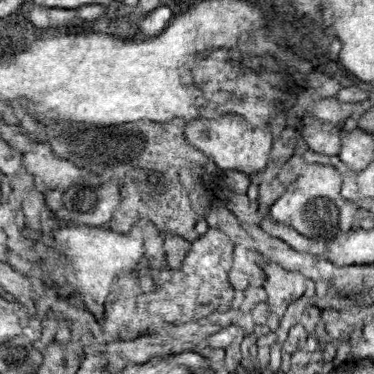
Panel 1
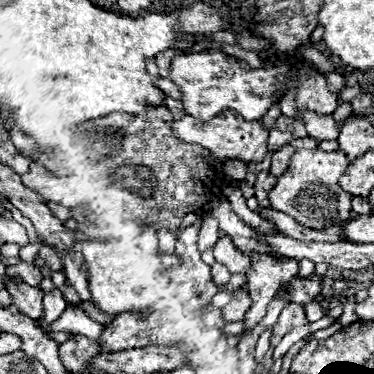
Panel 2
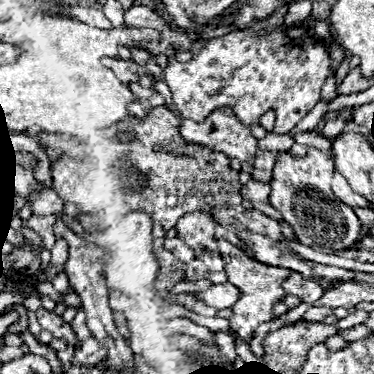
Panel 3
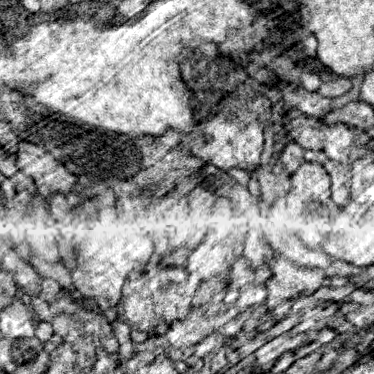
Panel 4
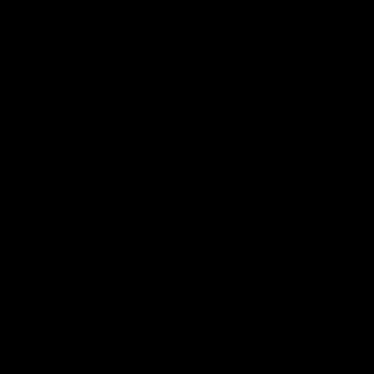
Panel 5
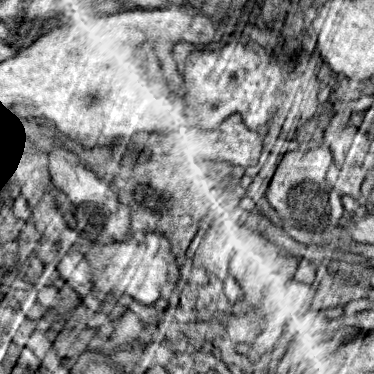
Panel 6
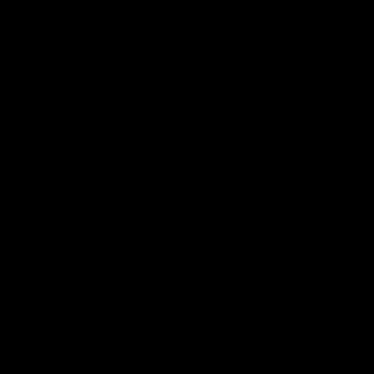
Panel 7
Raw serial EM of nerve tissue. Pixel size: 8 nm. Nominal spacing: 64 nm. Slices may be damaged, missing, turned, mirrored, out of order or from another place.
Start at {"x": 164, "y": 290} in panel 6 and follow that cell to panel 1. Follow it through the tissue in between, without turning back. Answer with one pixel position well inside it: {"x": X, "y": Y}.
{"x": 93, "y": 257}

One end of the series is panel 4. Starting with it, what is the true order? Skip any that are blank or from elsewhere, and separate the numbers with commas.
4, 1, 2, 6, 3

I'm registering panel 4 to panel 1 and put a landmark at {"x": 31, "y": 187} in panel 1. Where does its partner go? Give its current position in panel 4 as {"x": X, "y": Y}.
{"x": 33, "y": 189}

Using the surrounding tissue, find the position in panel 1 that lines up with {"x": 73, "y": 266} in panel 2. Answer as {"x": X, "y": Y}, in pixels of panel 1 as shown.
{"x": 60, "y": 253}

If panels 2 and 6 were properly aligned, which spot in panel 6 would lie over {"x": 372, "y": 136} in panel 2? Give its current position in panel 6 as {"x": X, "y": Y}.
{"x": 355, "y": 134}

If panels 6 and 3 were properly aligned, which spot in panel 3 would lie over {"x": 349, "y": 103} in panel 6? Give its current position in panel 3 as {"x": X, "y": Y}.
{"x": 355, "y": 94}

